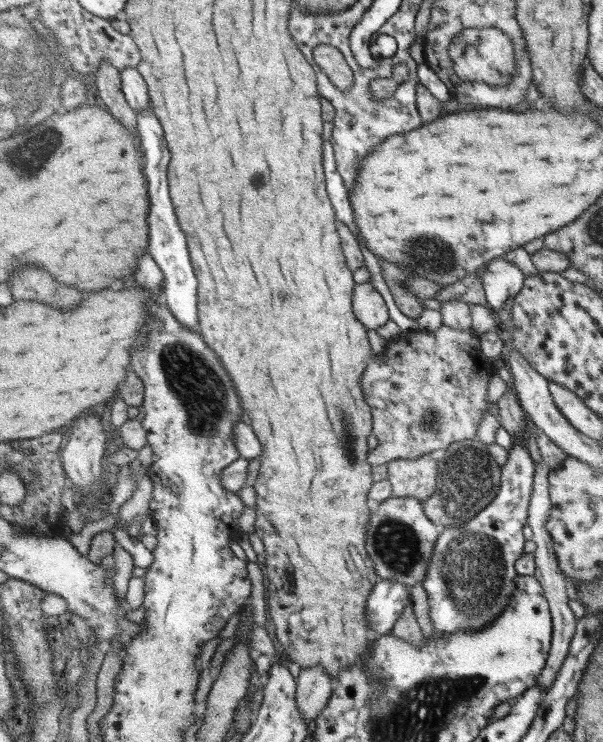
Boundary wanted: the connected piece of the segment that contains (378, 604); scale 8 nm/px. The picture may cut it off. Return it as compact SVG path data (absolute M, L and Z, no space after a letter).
M395 579L379 581L368 600L368 622L372 631L379 636L389 634L409 604L405 583Z

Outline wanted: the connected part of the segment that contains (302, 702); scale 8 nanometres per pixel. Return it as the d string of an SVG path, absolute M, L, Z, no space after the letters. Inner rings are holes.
M325 666L301 670L298 680L297 702L305 720L313 722L327 708L334 694L335 683Z

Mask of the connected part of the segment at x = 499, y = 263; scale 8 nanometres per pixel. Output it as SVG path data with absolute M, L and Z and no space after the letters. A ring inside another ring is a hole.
M500 257L486 266L482 281L485 284L487 303L492 309L499 310L505 307L509 298L520 294L526 277L519 266Z

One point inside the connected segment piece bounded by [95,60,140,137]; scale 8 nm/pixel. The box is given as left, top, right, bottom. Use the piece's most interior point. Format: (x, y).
(108, 81)

